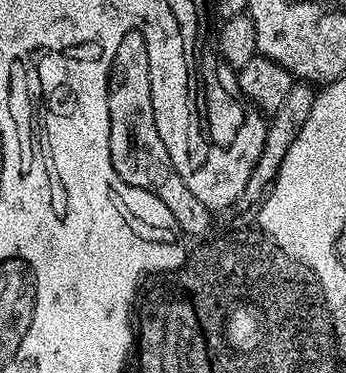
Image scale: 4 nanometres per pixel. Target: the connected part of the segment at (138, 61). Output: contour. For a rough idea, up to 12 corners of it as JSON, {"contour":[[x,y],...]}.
{"contour":[[141,33],[123,35],[109,72],[111,163],[155,195],[186,238],[211,210],[175,171],[151,107]]}

